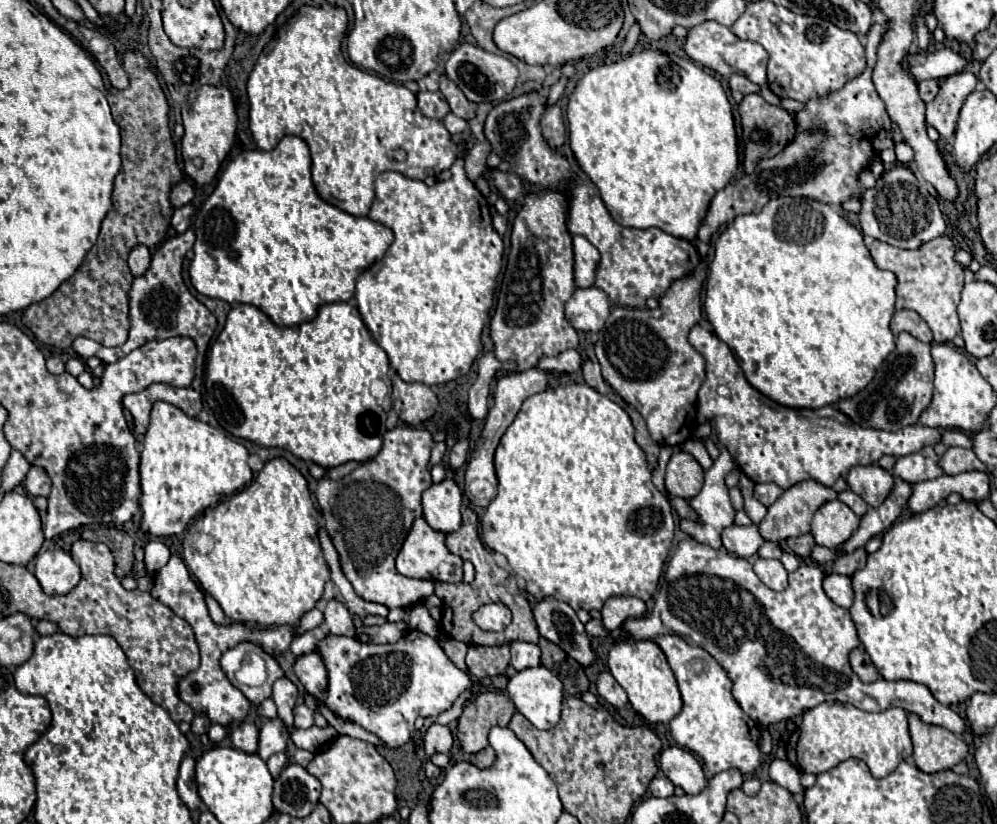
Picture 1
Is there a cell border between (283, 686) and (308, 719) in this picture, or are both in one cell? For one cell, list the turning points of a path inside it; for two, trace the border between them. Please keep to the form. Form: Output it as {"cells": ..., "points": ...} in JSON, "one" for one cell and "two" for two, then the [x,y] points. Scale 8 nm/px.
{"cells":"two","points":[[295,729],[293,721],[293,711],[294,708],[297,706],[297,703],[300,701]]}

